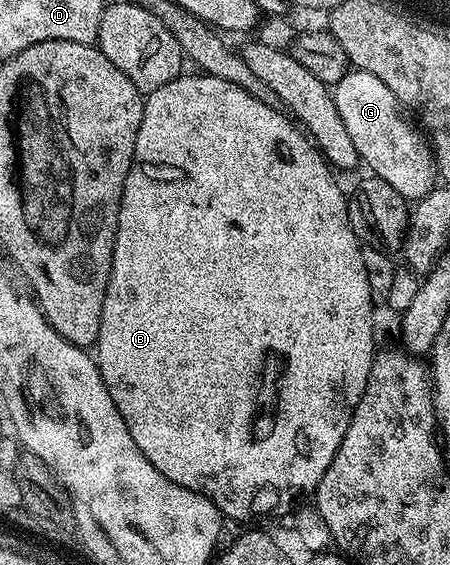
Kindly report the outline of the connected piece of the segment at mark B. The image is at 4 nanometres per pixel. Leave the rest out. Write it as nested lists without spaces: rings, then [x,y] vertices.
[[[181,74],[173,82],[165,82],[165,86],[146,93],[143,101],[141,130],[137,130],[135,157],[131,160],[131,169],[123,183],[119,225],[111,259],[111,281],[107,284],[105,302],[101,310],[99,343],[94,345],[93,356],[99,365],[99,373],[105,382],[105,390],[109,390],[109,398],[113,398],[113,406],[117,406],[117,410],[121,410],[121,418],[125,418],[125,426],[129,430],[133,442],[137,442],[137,450],[141,450],[141,454],[145,454],[145,458],[149,458],[149,462],[153,462],[153,466],[157,470],[161,470],[161,474],[165,474],[165,478],[169,478],[169,482],[177,482],[189,490],[209,497],[228,521],[247,520],[250,516],[267,516],[270,512],[283,512],[287,507],[290,509],[296,503],[294,500],[298,496],[303,496],[306,492],[307,495],[314,493],[325,470],[329,470],[329,462],[333,462],[333,458],[341,446],[341,438],[345,438],[345,430],[349,430],[353,410],[357,406],[357,402],[361,402],[361,394],[365,390],[371,367],[375,361],[377,345],[375,345],[375,320],[371,317],[373,305],[369,294],[369,277],[365,274],[365,262],[361,259],[361,241],[349,222],[348,193],[346,191],[343,193],[342,186],[335,181],[336,173],[327,163],[322,152],[309,139],[308,133],[286,111],[272,110],[269,106],[265,106],[265,102],[253,98],[253,94],[249,94],[244,88],[233,82],[225,82],[221,78],[213,78],[206,74],[187,75]]]

